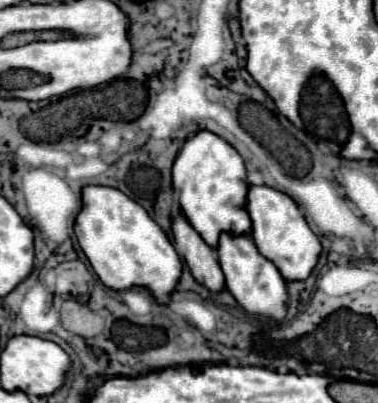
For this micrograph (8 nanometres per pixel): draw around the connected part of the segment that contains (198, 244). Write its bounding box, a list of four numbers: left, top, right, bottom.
[171,213,225,291]

